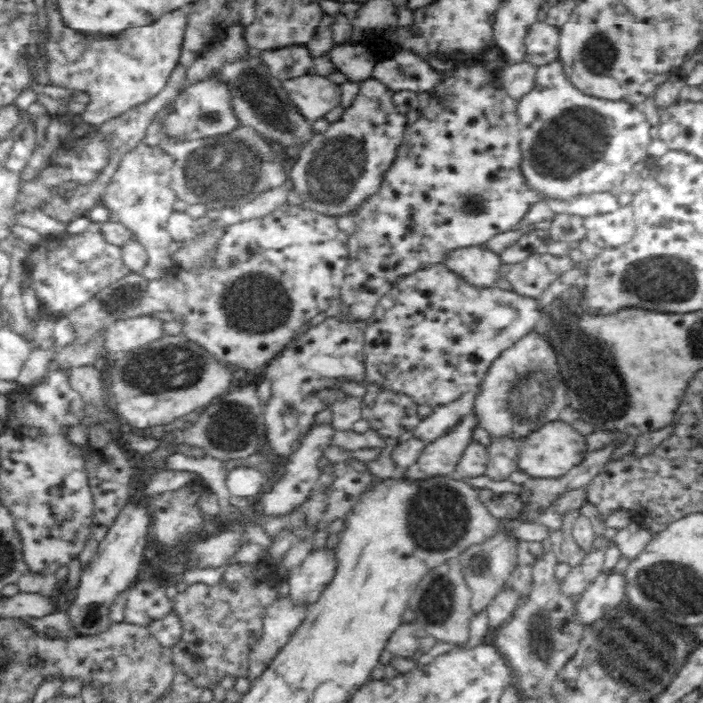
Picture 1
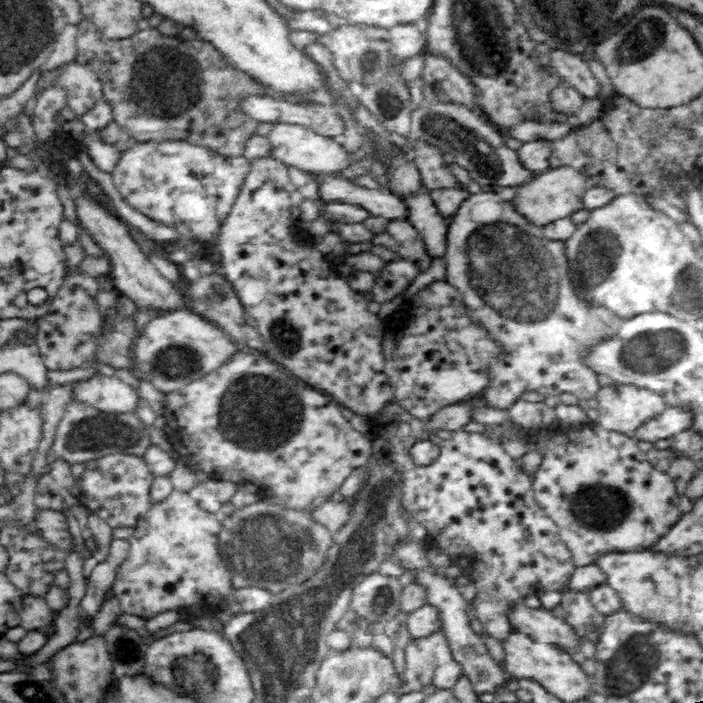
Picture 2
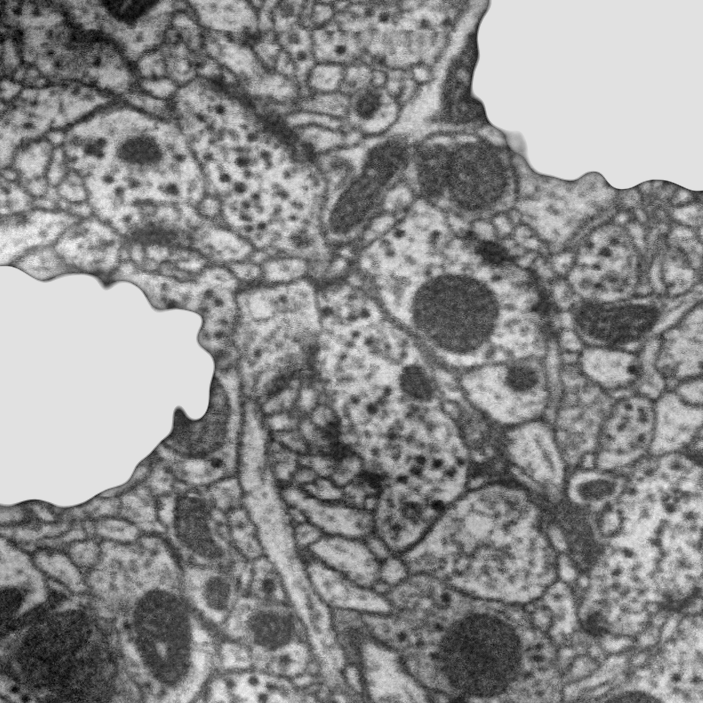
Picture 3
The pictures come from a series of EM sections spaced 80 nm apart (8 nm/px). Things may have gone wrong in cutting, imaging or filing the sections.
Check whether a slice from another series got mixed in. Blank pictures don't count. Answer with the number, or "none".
none

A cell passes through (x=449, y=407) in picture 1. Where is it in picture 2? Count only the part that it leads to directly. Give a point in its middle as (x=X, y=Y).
(x=406, y=242)

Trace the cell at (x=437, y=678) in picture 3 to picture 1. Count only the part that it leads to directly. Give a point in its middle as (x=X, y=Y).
(x=220, y=622)

